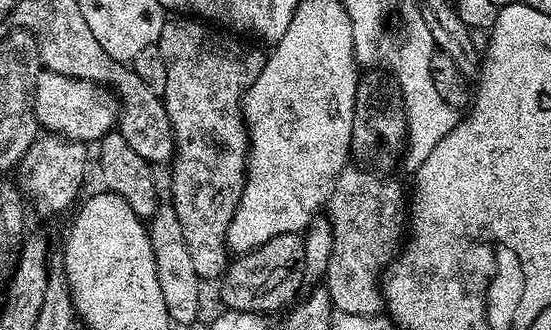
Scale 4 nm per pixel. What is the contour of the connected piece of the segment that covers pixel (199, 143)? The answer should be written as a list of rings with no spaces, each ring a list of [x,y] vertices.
[[[170,18],[165,21],[162,36],[157,43],[160,54],[164,54],[164,66],[168,70],[168,86],[164,103],[168,110],[168,118],[172,122],[172,134],[174,135],[174,159],[169,165],[170,171],[170,192],[172,203],[176,214],[180,218],[180,226],[184,226],[184,238],[188,242],[188,254],[192,254],[192,266],[196,266],[196,274],[201,276],[203,281],[217,281],[225,273],[228,267],[228,249],[226,247],[226,231],[234,217],[236,206],[242,197],[242,187],[246,184],[246,154],[250,151],[250,138],[246,135],[246,120],[242,117],[242,99],[245,98],[247,90],[260,78],[260,70],[267,58],[265,51],[261,52],[253,43],[242,38],[235,38],[209,23],[198,18]]]

